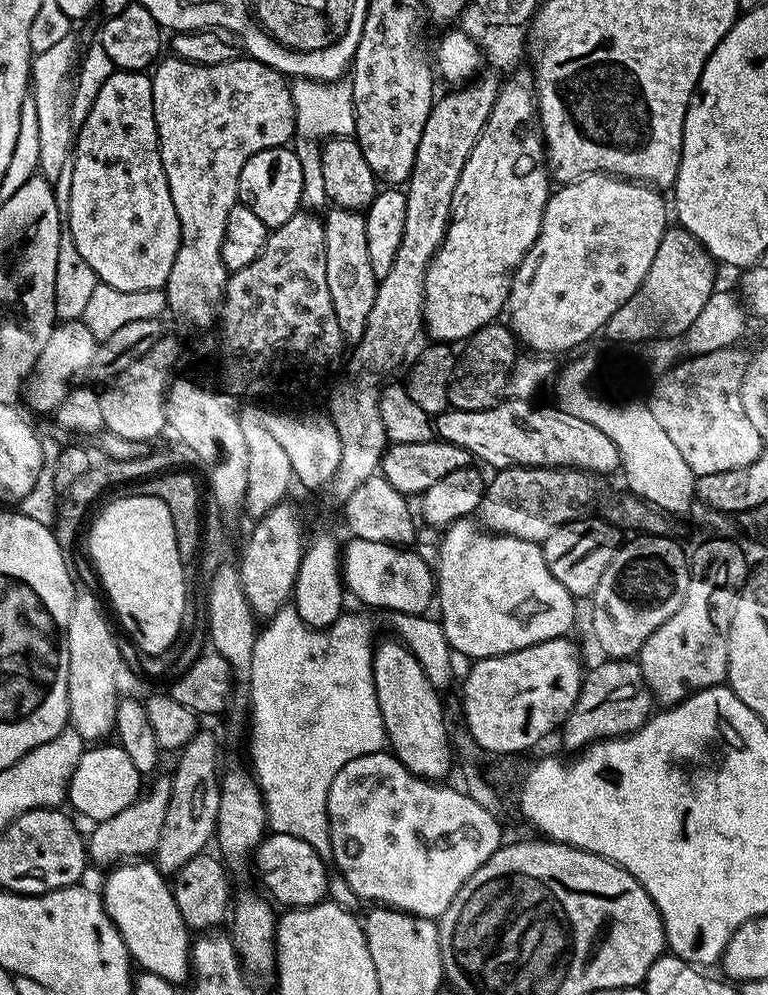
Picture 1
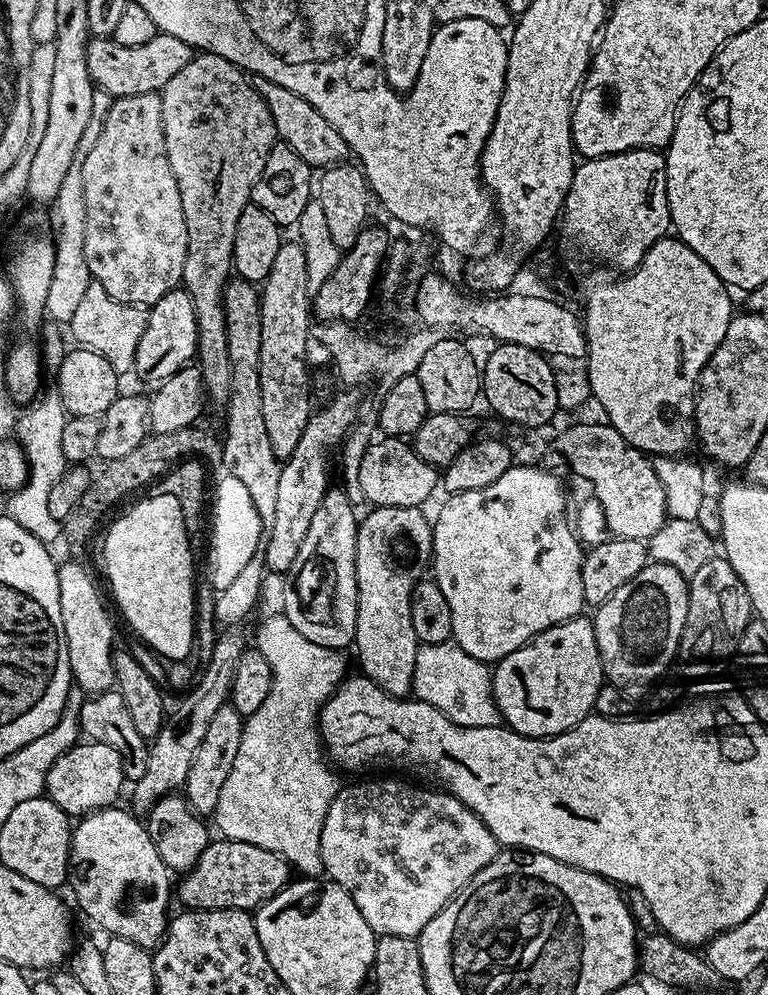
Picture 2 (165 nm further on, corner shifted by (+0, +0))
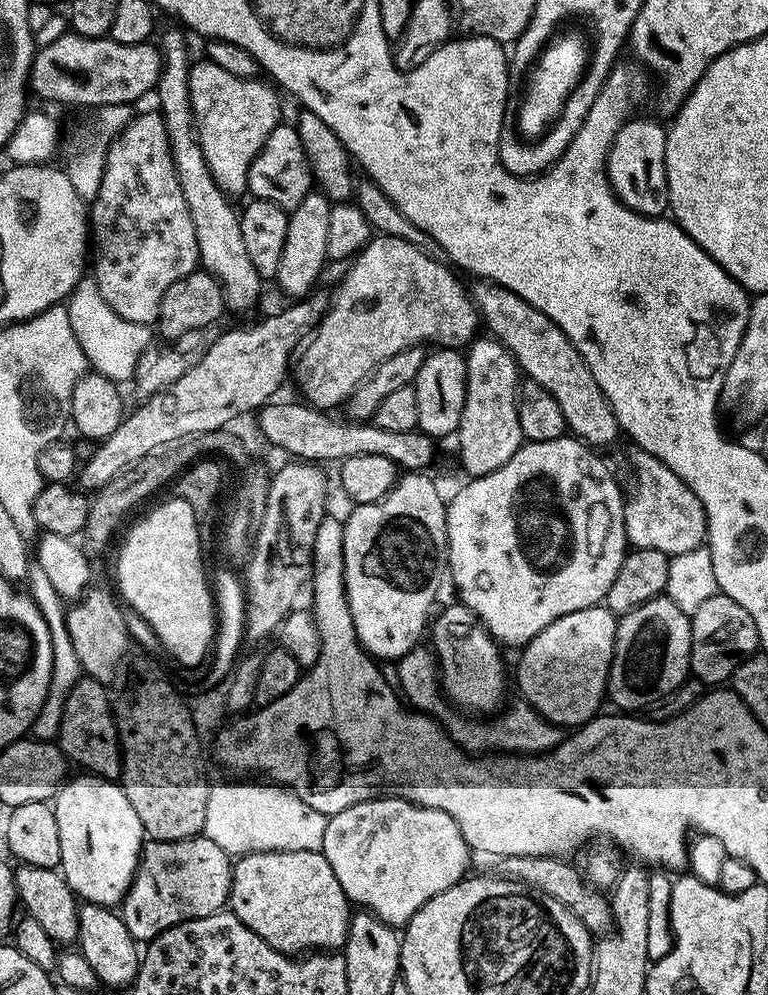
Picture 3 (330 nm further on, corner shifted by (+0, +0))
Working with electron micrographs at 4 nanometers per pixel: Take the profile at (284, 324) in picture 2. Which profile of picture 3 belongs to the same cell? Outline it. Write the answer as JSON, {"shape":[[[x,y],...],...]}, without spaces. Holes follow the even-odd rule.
{"shape":[[[313,190],[302,198],[298,207],[288,212],[286,242],[282,245],[282,258],[278,258],[278,270],[274,283],[285,292],[288,298],[303,298],[317,287],[316,279],[320,276],[324,264],[329,263],[326,250],[326,237],[330,231],[330,210],[333,201],[327,200],[323,192]]]}

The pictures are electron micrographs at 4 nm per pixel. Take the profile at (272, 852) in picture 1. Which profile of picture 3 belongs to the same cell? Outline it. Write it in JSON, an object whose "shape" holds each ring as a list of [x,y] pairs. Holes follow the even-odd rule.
{"shape":[[[203,834],[191,836],[185,840],[148,840],[140,852],[140,861],[136,867],[132,885],[128,893],[124,896],[122,907],[119,909],[121,918],[126,922],[126,930],[130,930],[130,934],[137,942],[147,942],[154,939],[158,934],[170,930],[176,924],[181,924],[187,920],[193,920],[194,918],[206,918],[210,914],[221,911],[228,903],[228,891],[232,885],[232,865],[233,861],[230,859],[228,853],[222,851],[218,846],[214,846],[214,842],[210,842],[210,838],[206,838]]]}

